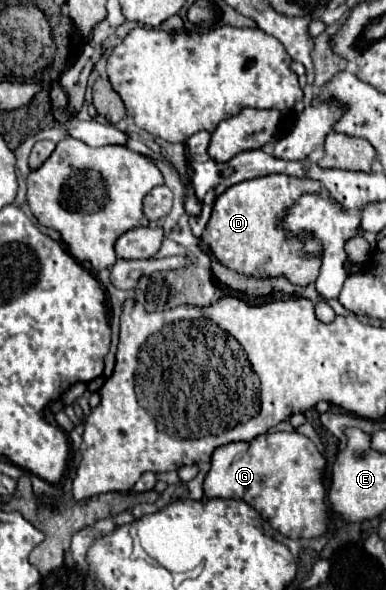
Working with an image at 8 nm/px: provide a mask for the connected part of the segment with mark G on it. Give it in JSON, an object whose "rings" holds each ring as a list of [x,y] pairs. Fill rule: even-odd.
{"rings":[[[297,431],[265,433],[249,443],[229,443],[215,449],[203,489],[207,499],[243,499],[285,537],[317,539],[327,533],[332,521],[323,487],[325,465],[327,457],[305,435]]]}

